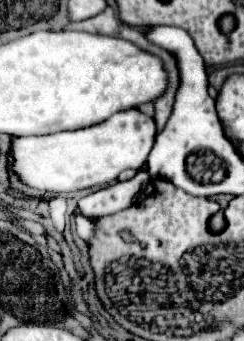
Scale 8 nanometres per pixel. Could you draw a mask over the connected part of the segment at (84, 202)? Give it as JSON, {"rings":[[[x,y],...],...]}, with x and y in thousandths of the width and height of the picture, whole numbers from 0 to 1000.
{"rings":[[[566,499],[566,510],[541,528],[475,534],[385,569],[361,569],[352,581],[336,581],[320,592],[320,610],[344,633],[377,633],[377,639],[451,633],[467,622],[533,610],[566,575],[566,563],[582,557],[582,545],[607,540],[607,528],[615,528],[615,516],[590,499]]]}

